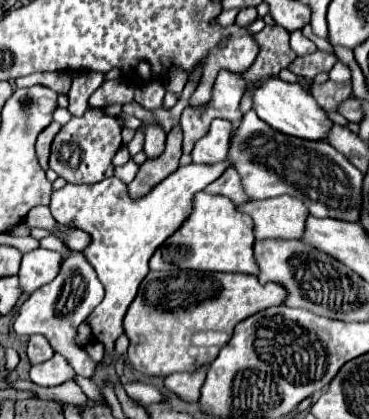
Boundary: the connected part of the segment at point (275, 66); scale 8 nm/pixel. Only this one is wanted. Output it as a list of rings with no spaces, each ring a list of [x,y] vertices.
[[[279,24],[265,26],[253,40],[259,44],[259,56],[255,58],[255,64],[251,64],[251,70],[243,72],[243,78],[249,84],[279,74],[281,68],[287,68],[297,58],[289,46],[289,32],[279,28]]]

